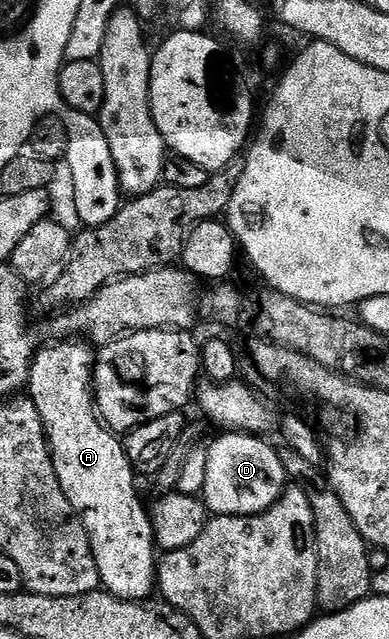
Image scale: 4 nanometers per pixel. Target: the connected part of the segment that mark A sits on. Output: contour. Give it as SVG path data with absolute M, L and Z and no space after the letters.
M61 338L56 342L58 344L36 349L33 363L29 365L27 381L28 399L32 400L39 410L39 418L45 427L51 462L55 466L55 478L59 478L59 486L63 494L67 494L67 502L71 502L87 530L91 554L99 570L100 587L120 600L143 600L152 597L157 583L159 563L153 522L149 519L147 504L141 501L141 496L137 493L139 476L133 471L127 458L124 443L105 427L95 411L91 387L95 363L94 349L81 338Z

